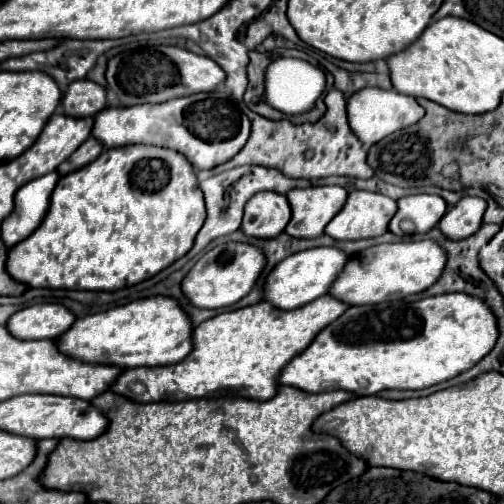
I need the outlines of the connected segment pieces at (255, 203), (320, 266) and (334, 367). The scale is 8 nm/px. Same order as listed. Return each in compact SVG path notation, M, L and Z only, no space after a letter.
M259 192L245 206L241 230L253 238L275 238L285 230L289 218L291 208L283 194Z
M311 248L291 254L285 260L281 260L265 278L263 300L279 310L293 310L307 302L313 302L315 298L327 294L329 286L343 270L345 262L347 262L347 254L341 252L339 248Z
M441 294L441 296L423 298L417 302L397 300L397 302L381 302L375 306L351 306L337 320L327 324L315 336L315 340L301 354L297 354L297 358L293 358L291 362L285 364L277 382L283 386L293 386L293 388L305 390L309 394L329 392L329 390L345 390L345 392L351 392L355 396L371 396L371 394L377 394L381 390L421 390L421 388L429 388L433 384L439 384L443 380L449 380L449 378L469 370L471 366L475 366L475 362L479 362L479 358L483 358L491 352L491 346L495 346L495 316L491 314L491 310L487 310L487 306L483 306L483 302L479 302L479 298L471 298L469 294Z

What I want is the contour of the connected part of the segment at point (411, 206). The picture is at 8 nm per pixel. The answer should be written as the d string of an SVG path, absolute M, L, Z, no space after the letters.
M415 194L415 196L405 196L397 200L399 210L389 222L389 230L397 236L403 236L399 222L403 218L409 218L415 222L417 232L429 232L447 212L447 202L441 196L435 194Z

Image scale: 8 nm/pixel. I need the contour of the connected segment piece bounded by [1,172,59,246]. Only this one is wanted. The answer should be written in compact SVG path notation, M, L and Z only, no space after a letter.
M51 172L43 178L27 182L23 188L17 190L15 208L1 224L1 240L7 242L7 246L15 246L41 224L57 180L59 174Z

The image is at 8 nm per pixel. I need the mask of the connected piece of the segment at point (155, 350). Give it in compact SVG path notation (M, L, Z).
M151 296L131 304L111 308L93 316L77 318L73 326L55 342L69 358L89 364L107 364L117 368L169 366L181 362L191 352L191 320L173 298Z

